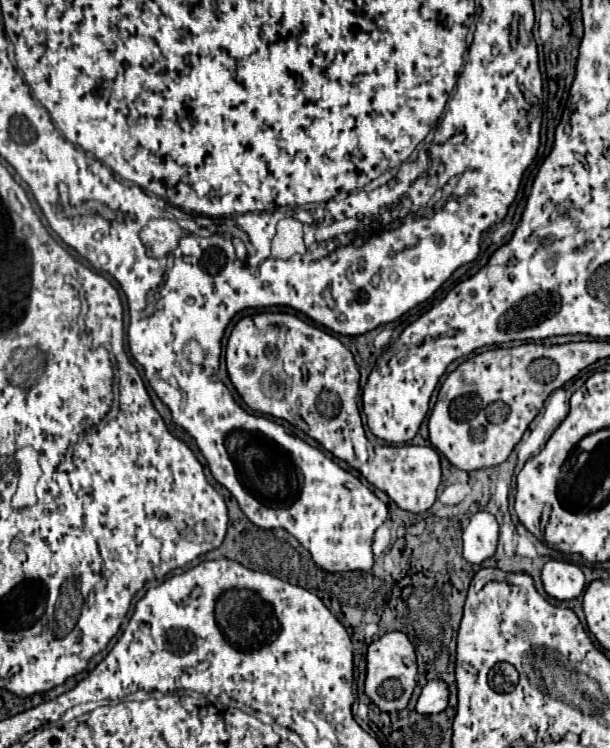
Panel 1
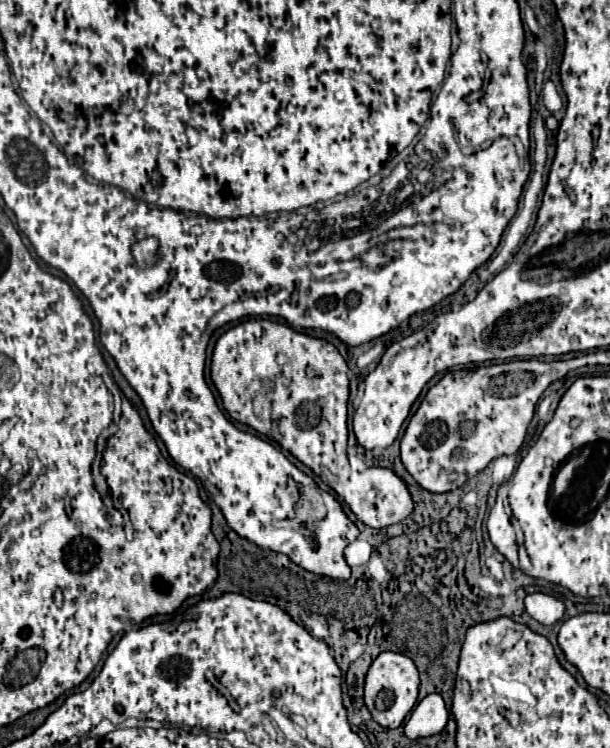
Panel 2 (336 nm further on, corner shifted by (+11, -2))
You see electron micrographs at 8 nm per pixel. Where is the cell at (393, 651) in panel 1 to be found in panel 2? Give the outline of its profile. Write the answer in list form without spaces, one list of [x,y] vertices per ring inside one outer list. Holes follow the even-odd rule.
[[[392,651],[380,653],[372,661],[372,665],[366,673],[366,683],[364,683],[364,701],[366,701],[366,707],[372,713],[374,721],[378,721],[382,727],[390,727],[390,729],[402,725],[404,717],[416,705],[418,685],[420,685],[418,669],[410,657],[404,657],[402,653],[392,653]]]

